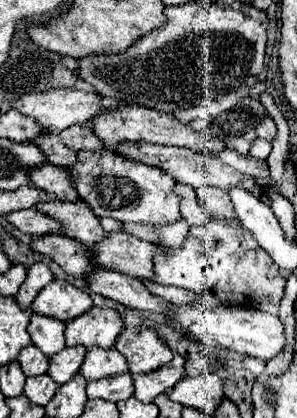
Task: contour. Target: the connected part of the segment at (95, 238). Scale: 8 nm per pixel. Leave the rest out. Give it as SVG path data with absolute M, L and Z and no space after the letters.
M49 200L43 204L37 204L37 208L53 218L57 218L59 222L63 222L63 230L65 236L75 238L83 244L87 244L89 248L93 244L99 244L105 238L105 232L99 224L99 216L93 214L93 210L89 208L89 204L85 204L83 200L73 202L61 202L61 200Z

